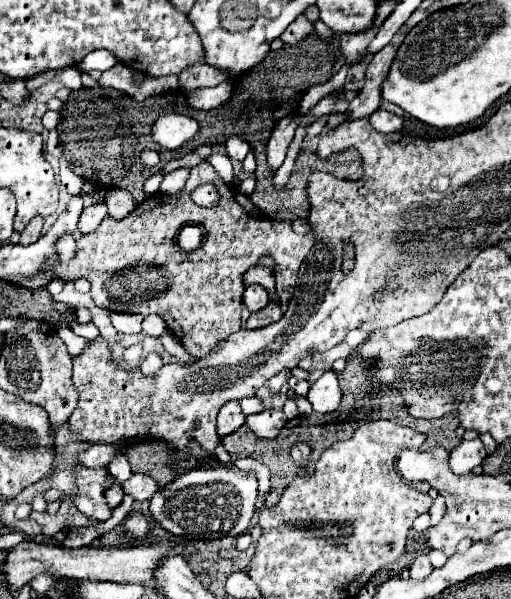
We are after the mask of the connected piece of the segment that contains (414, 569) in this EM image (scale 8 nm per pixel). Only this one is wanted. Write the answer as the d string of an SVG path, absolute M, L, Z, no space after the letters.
M419 555L411 565L409 565L409 573L413 579L425 579L429 573L433 571L433 565L429 561L427 555Z

